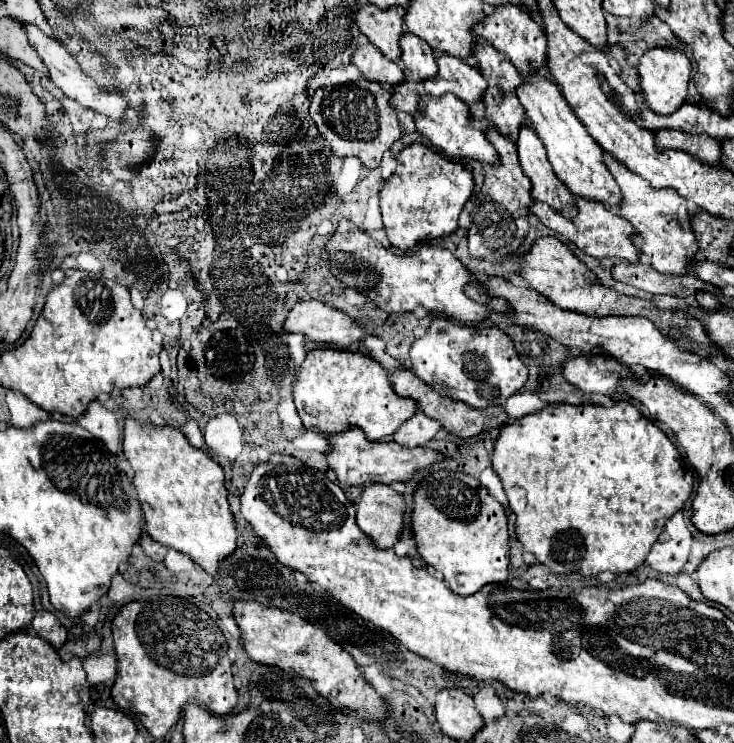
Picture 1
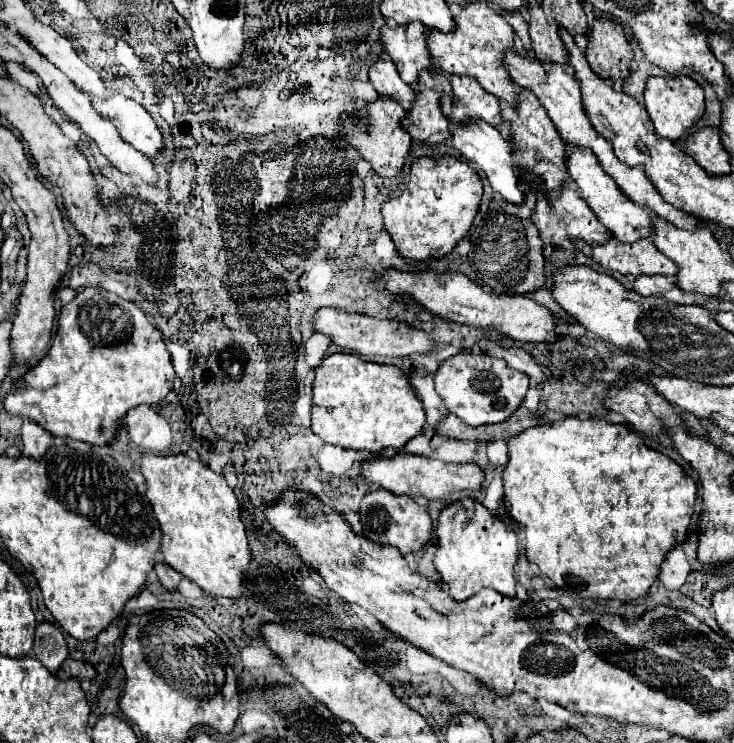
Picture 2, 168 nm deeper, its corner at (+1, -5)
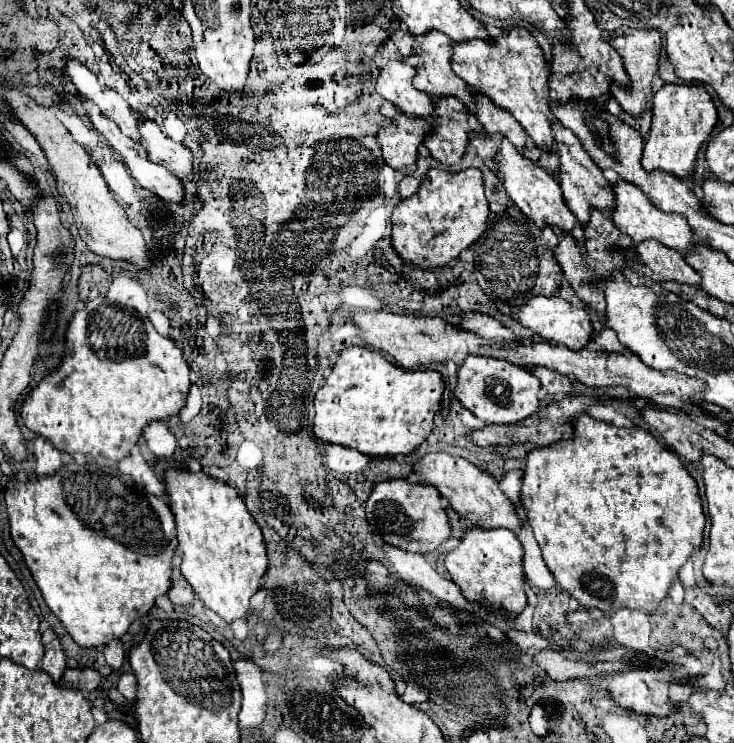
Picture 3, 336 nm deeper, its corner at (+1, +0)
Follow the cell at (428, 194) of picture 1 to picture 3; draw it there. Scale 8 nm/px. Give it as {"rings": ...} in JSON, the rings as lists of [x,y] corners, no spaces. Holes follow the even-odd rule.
{"rings":[[[430,169],[428,179],[422,183],[418,193],[410,199],[402,199],[402,203],[394,207],[392,247],[404,261],[412,265],[422,269],[438,269],[448,265],[482,237],[488,215],[490,207],[484,195],[482,173],[478,169],[468,169],[456,175],[442,169]]]}

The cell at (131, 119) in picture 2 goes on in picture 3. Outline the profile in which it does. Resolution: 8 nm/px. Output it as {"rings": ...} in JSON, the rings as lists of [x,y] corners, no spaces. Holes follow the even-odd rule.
{"rings":[[[140,119],[138,131],[142,131],[142,145],[154,163],[166,167],[182,183],[188,183],[194,179],[192,153],[186,145],[174,143],[172,139],[168,139],[158,129],[158,125],[154,121],[148,121],[148,119]]]}

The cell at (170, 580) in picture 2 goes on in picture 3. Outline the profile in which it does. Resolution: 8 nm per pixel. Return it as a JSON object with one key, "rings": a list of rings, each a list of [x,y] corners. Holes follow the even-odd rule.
{"rings":[[[184,579],[174,581],[168,597],[170,597],[170,601],[174,605],[194,605],[194,591],[192,591],[192,587]]]}

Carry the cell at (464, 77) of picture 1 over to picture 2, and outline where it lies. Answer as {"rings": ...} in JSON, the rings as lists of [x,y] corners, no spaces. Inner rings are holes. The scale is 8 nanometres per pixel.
{"rings":[[[450,76],[452,94],[442,94],[440,106],[442,114],[454,120],[462,116],[474,116],[474,120],[484,120],[496,126],[500,118],[500,102],[490,92],[486,92],[478,80],[472,76]]]}

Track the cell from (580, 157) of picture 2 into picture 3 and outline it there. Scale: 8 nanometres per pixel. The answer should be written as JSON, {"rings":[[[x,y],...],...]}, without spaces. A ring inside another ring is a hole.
{"rings":[[[620,181],[620,183],[614,185],[614,193],[616,193],[616,209],[614,209],[614,215],[610,219],[614,221],[614,225],[622,233],[630,235],[634,239],[634,243],[640,243],[640,241],[646,241],[646,239],[656,239],[662,245],[678,249],[682,253],[690,251],[690,247],[694,249],[700,243],[700,239],[696,239],[696,235],[694,235],[694,231],[688,225],[684,215],[666,213],[666,211],[658,209],[656,205],[650,203],[650,199],[636,185]]]}

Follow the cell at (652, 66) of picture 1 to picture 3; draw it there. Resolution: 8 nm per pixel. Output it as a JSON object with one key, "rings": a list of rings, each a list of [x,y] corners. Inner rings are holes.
{"rings":[[[664,85],[654,95],[654,117],[646,139],[642,167],[646,171],[666,171],[680,179],[688,179],[696,171],[696,157],[702,143],[718,123],[712,97],[702,85]]]}

